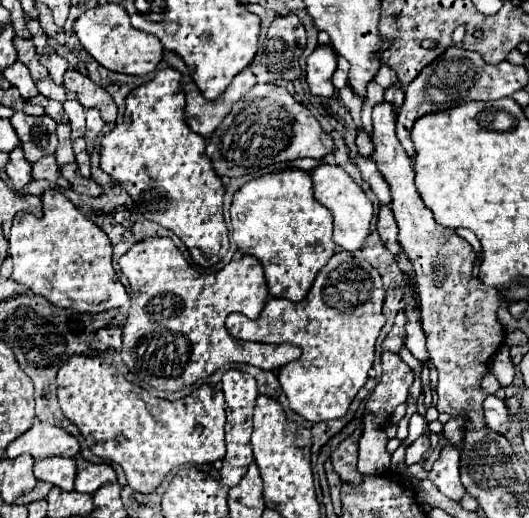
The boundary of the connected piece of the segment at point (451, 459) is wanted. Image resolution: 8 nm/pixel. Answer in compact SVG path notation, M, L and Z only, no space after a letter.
M440 434L440 454L429 472L419 472L419 463L407 468L408 473L418 480L429 479L438 486L438 490L454 502L460 502L467 490L460 482L460 452L452 446L446 434Z

